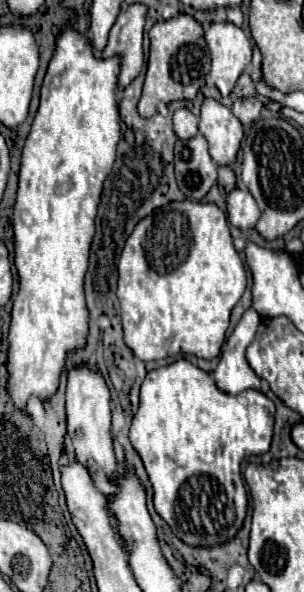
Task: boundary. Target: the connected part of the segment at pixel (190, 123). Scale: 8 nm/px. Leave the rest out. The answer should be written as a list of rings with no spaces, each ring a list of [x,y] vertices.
[[[179,108],[173,114],[173,130],[181,140],[189,140],[197,134],[197,116],[189,108]]]

